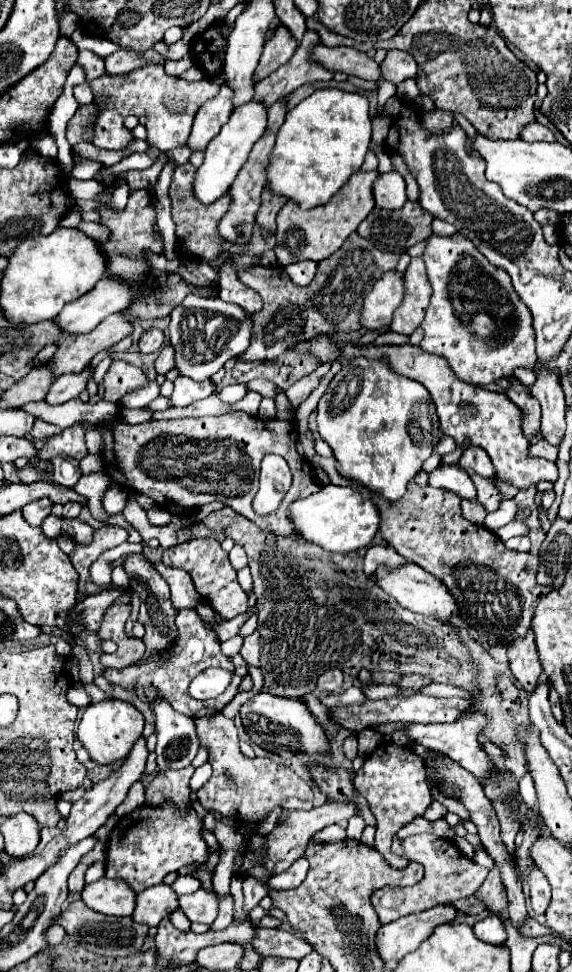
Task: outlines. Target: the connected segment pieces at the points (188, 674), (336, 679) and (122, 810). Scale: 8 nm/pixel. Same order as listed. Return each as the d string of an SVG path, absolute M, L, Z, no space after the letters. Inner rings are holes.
M178 609L176 615L176 629L178 629L178 637L172 643L172 647L168 647L166 651L160 653L152 653L148 655L148 659L140 659L136 665L128 665L126 669L102 669L102 677L112 683L112 685L120 685L124 689L138 689L142 687L146 693L146 699L152 707L152 701L156 701L156 693L160 693L160 697L164 697L164 701L168 701L172 705L172 709L176 709L178 713L184 713L188 717L206 717L206 715L216 715L220 713L236 695L236 687L240 683L240 677L234 675L232 683L228 685L228 689L216 697L216 699L206 699L206 701L198 701L194 697L190 697L188 693L188 685L192 683L192 679L202 673L204 669L210 667L222 667L226 671L234 671L232 661L222 653L220 649L220 639L214 633L214 629L198 615L196 609Z
M326 671L316 681L316 689L318 691L326 691L326 693L338 691L340 685L342 685L342 673L340 671Z
M136 781L130 787L125 800L116 808L115 814L122 818L143 804L145 804L145 787L140 781Z

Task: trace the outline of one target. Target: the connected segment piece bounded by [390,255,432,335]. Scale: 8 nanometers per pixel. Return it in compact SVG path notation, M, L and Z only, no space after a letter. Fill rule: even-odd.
M418 255L406 269L406 297L400 309L396 309L390 329L402 335L410 335L422 323L430 297L432 297L432 287L426 277L424 259L422 255Z

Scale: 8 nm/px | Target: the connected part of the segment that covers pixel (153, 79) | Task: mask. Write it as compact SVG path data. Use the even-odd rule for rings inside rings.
M144 65L128 75L118 77L128 91L128 115L146 117L148 141L160 151L170 151L186 145L192 129L192 121L202 103L212 99L218 93L218 85L212 85L209 79L190 82L180 77L172 77L164 71L164 65Z

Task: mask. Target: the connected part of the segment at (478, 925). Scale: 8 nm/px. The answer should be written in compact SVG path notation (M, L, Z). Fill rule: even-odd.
M488 915L474 923L474 935L486 943L504 943L506 941L506 929L502 921L496 915Z

